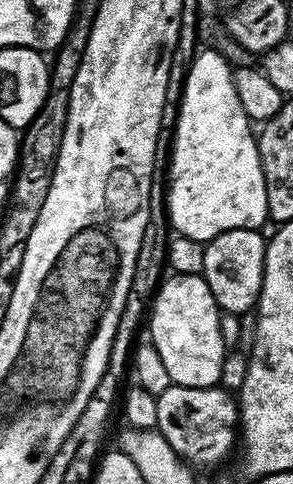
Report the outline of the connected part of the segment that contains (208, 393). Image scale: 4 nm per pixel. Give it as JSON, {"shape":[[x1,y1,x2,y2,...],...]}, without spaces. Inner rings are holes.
{"shape":[[172,384,169,390,165,390,165,394,157,397,157,422,159,423,157,431,164,436,165,441,173,446,173,450,182,457,187,464,196,466,200,464,203,468,211,468,214,464,219,464,231,452,231,447,236,447,237,444,237,429,239,428,239,406,236,397,230,391,224,390,222,387,216,386,213,388,190,388,189,386,181,386,180,384]]}

